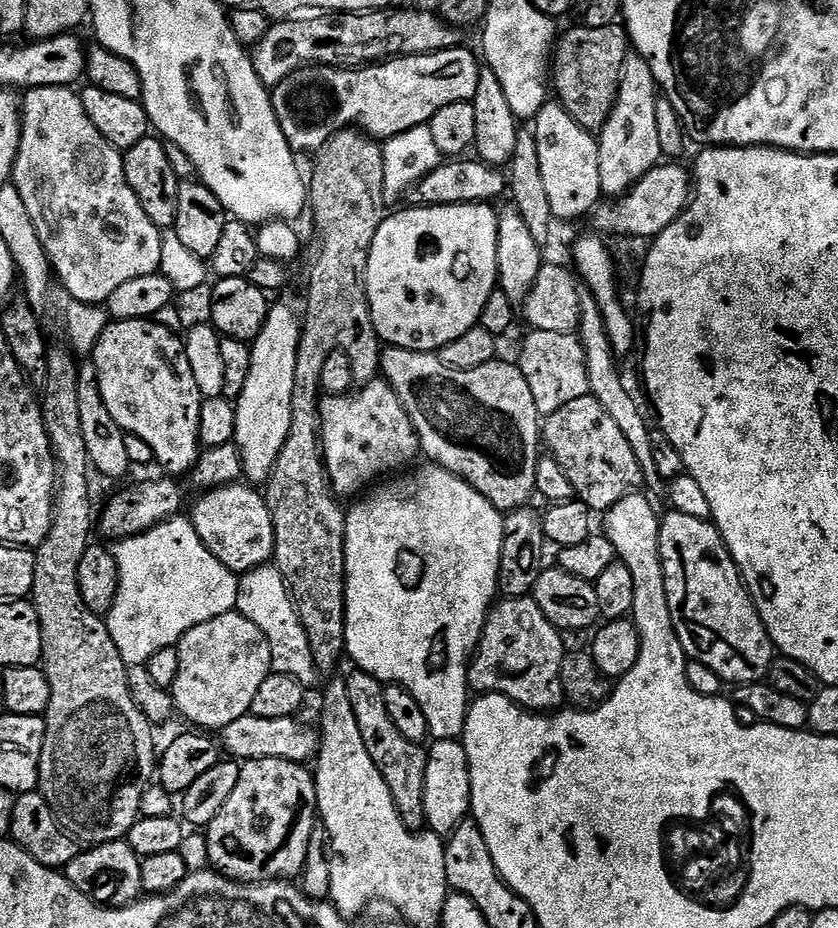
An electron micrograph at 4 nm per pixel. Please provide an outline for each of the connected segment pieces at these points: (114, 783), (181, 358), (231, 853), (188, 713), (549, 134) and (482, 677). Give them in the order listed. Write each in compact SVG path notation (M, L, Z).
M68 346L64 348L49 347L48 350L48 379L44 396L42 392L42 407L44 410L44 425L48 431L48 437L52 443L52 450L58 465L58 493L54 501L54 515L52 525L50 526L50 534L35 549L36 553L36 570L34 572L34 586L32 587L31 603L36 605L36 613L40 619L40 629L42 630L42 638L44 639L44 659L42 667L48 674L48 681L52 686L52 697L50 698L50 706L47 712L43 713L46 722L46 738L42 746L42 758L40 759L40 786L38 791L44 795L46 802L56 813L60 820L60 825L65 828L71 836L75 836L81 845L91 846L94 844L105 844L106 842L114 842L115 840L123 840L127 837L130 829L134 827L136 821L140 819L140 803L144 797L144 792L148 786L153 783L154 777L158 772L158 748L156 752L156 740L152 737L154 725L148 721L146 714L142 714L142 710L138 706L138 702L134 702L132 697L132 682L130 679L129 665L125 664L122 654L118 650L118 646L114 644L114 638L110 634L105 617L101 613L90 610L90 606L86 606L86 602L82 598L82 590L78 586L78 565L82 562L82 554L86 554L86 550L93 543L92 531L97 531L98 521L102 516L102 509L106 503L106 491L100 483L102 477L100 471L92 465L92 459L86 448L86 437L82 434L82 405L78 400L78 386L80 385L80 364L74 355L73 349Z
M155 319L147 320L112 320L104 328L96 343L94 363L96 377L100 383L100 393L106 402L110 414L125 433L145 440L152 447L152 452L164 463L165 473L191 473L197 460L202 455L200 439L200 411L205 397L200 392L198 378L194 378L194 370L190 366L190 358L184 349L185 341L180 340L164 324L156 324Z
M258 758L240 764L238 786L206 826L208 860L221 876L237 882L296 878L308 857L311 830L318 819L316 778L304 764Z
M236 610L222 614L218 618L210 618L210 622L202 622L188 631L180 639L180 670L178 678L170 689L175 709L189 720L189 725L200 730L222 730L230 726L238 718L249 715L252 710L254 696L262 687L262 682L273 673L272 647L262 630L250 618L241 616Z
M560 102L542 106L534 121L538 142L538 156L542 158L542 179L546 195L550 197L550 210L557 221L580 220L601 203L604 187L600 169L600 141L593 129L583 124L568 112Z
M531 595L501 599L484 623L484 632L470 661L468 683L480 694L503 692L529 710L559 709L566 700L562 682L564 641L561 629Z

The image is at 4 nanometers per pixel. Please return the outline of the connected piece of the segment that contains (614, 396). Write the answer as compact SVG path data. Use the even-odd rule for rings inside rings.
M588 302L583 305L578 335L584 344L585 350L588 352L587 362L591 395L595 396L598 402L602 402L606 406L606 410L612 415L614 422L618 422L622 434L626 434L626 438L640 462L645 481L649 485L651 483L661 483L662 477L656 465L654 435L652 436L647 422L644 421L643 414L640 413L639 402L632 397L631 390L624 385L624 380L620 377L619 370L616 369L618 356L614 351L613 340L609 336L609 328L605 324L605 314L601 312L601 309L595 303Z

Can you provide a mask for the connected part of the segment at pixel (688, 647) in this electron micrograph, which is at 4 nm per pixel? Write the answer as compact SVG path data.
M675 510L669 511L669 513L669 516L665 515L660 521L660 557L662 558L664 577L666 578L666 594L670 602L670 614L674 618L674 630L682 642L684 652L689 658L695 658L708 666L710 670L716 671L722 681L727 682L729 685L732 683L732 686L739 686L763 681L767 677L769 670L772 669L774 645L771 638L768 637L768 627L764 625L764 619L760 617L760 611L756 608L756 603L754 603L752 596L748 592L748 585L744 583L744 578L740 575L740 567L734 562L734 558L722 538L722 534L716 529L716 525L712 520L694 518L690 514Z

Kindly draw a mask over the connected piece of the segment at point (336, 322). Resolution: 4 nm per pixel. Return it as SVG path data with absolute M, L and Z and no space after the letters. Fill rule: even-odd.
M355 127L345 128L343 132L334 134L328 139L327 144L319 149L316 160L316 169L313 170L312 176L310 172L310 208L316 211L316 224L320 227L322 235L323 248L321 257L314 261L312 268L312 282L308 286L308 296L312 301L309 302L308 320L306 316L306 331L303 333L300 341L300 357L298 358L298 366L296 367L296 385L294 386L294 402L292 403L292 425L290 426L290 434L286 438L286 446L282 446L282 454L278 458L276 468L270 477L270 483L266 488L266 499L268 505L272 507L272 517L276 526L276 555L275 563L278 565L284 577L288 579L288 586L292 589L292 598L296 602L296 608L300 611L300 617L304 622L304 629L310 638L310 648L313 652L313 658L316 667L321 673L332 672L336 668L336 663L340 659L345 659L346 649L346 582L344 575L346 574L346 526L344 525L344 517L346 515L345 505L338 499L332 488L332 479L328 475L328 466L324 461L324 442L322 439L322 427L320 422L320 401L322 399L322 366L326 366L326 358L330 358L332 352L347 352L352 359L352 369L356 375L357 381L367 382L377 379L380 372L380 354L382 351L382 341L380 335L376 333L374 326L374 318L370 310L370 302L368 301L368 283L366 282L366 274L368 273L368 259L370 258L370 246L374 246L374 234L378 234L378 226L382 226L386 215L386 201L384 199L384 167L385 167L385 145L379 139L373 138L363 130L357 130Z

